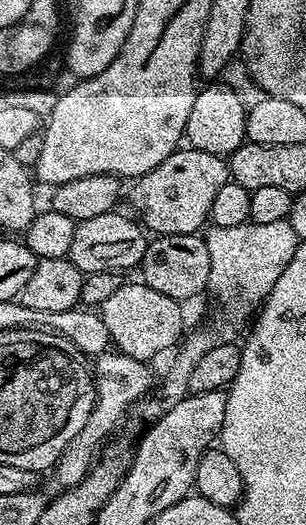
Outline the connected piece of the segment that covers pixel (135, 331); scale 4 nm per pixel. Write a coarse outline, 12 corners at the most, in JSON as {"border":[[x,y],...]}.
{"border":[[121,283],[98,307],[112,345],[152,363],[186,333],[181,302]]}

